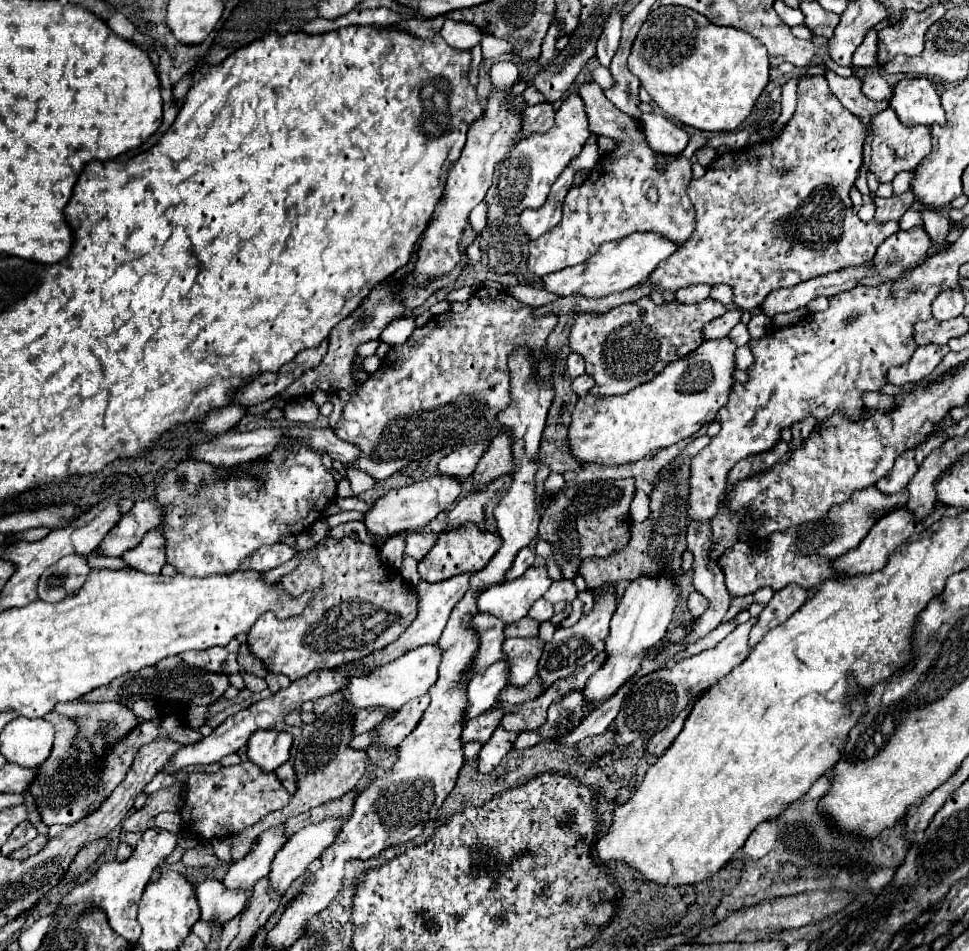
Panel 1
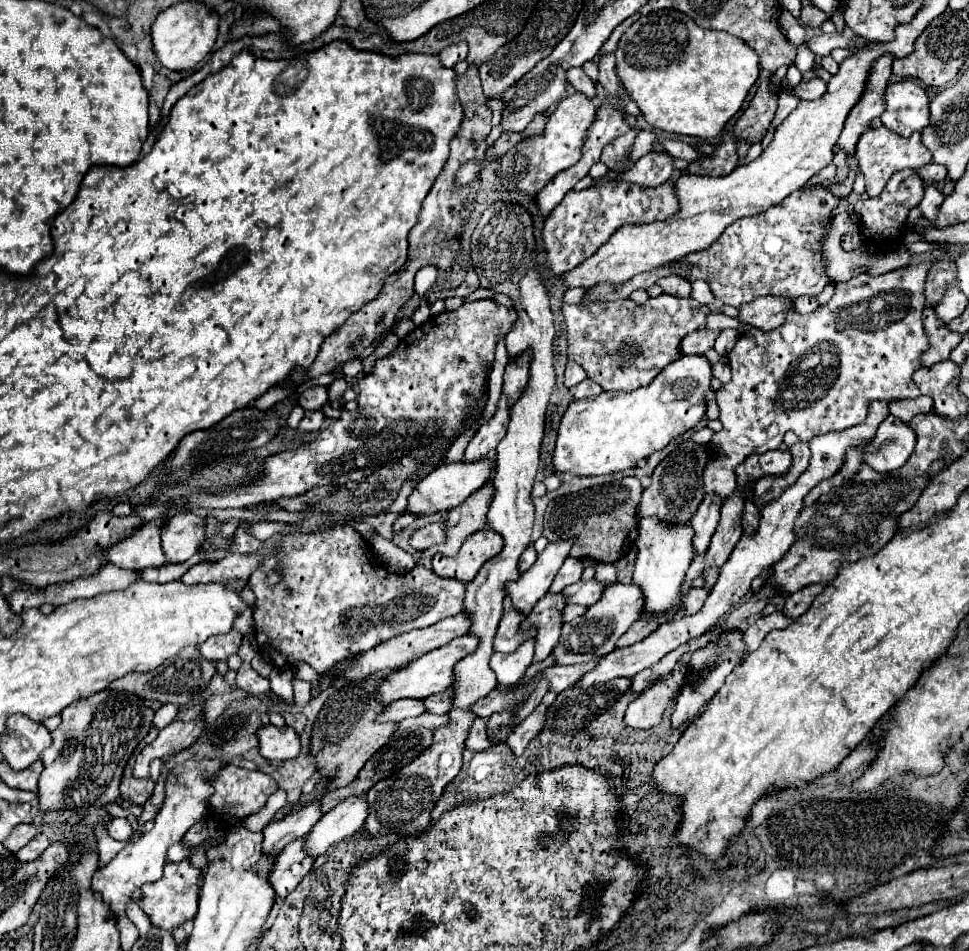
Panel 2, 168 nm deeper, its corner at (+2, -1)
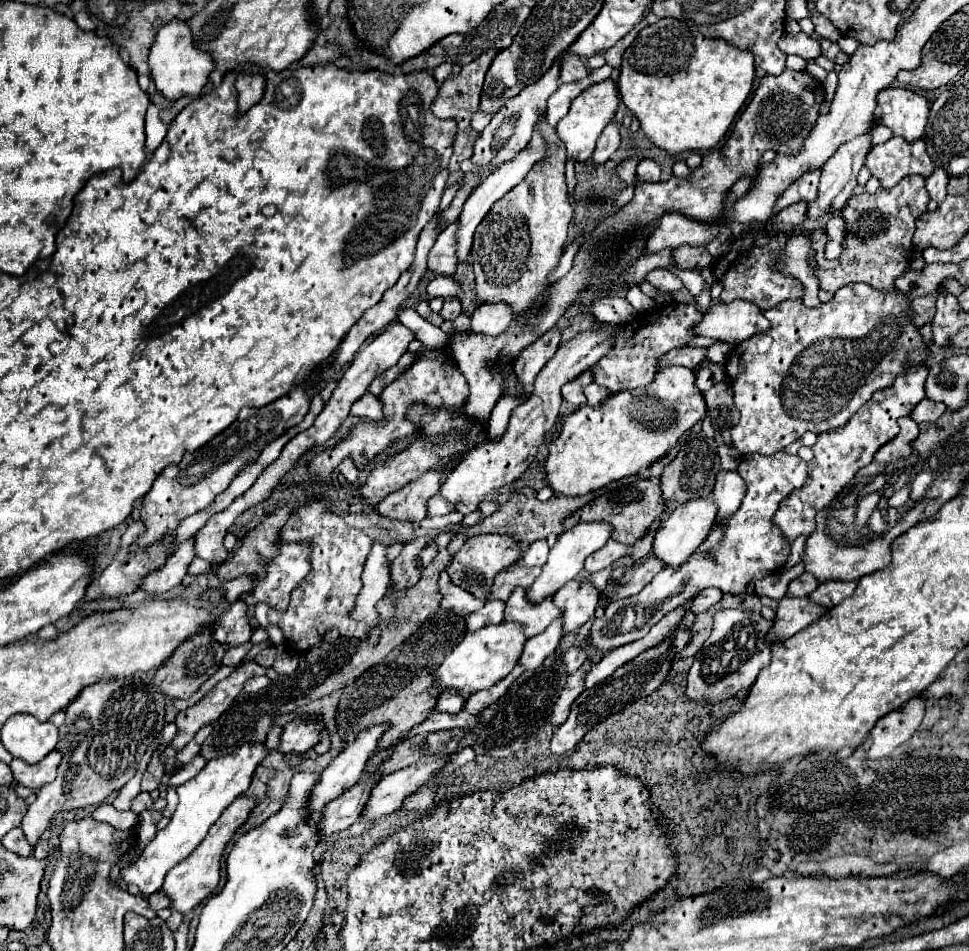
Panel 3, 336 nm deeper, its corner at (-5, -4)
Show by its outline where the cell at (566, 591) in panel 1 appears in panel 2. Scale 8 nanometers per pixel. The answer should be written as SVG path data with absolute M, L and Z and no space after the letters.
M590 579L590 581L578 581L574 585L568 585L564 593L568 597L568 603L580 603L588 607L590 603L596 603L600 599L600 595L604 593L604 587L608 587L608 583Z

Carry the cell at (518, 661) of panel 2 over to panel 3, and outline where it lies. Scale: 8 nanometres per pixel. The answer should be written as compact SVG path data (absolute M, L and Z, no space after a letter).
M559 618L555 622L551 622L551 626L541 632L539 636L533 636L525 642L525 648L517 660L519 666L523 666L523 670L537 670L541 666L541 662L553 654L553 650L559 646L561 640L561 630L559 630Z

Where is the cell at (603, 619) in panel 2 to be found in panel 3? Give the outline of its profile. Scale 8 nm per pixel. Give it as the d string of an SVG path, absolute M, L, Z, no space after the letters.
M779 452L773 456L749 454L739 464L739 476L745 480L747 492L735 514L727 522L715 526L699 550L691 556L691 562L679 570L661 570L639 594L611 602L605 608L603 618L595 618L587 636L587 646L595 652L609 652L623 644L643 638L653 624L657 624L673 606L699 594L703 588L715 586L721 592L743 594L751 580L763 578L779 570L787 556L789 544L781 530L773 524L773 514L779 502L793 490L799 490L807 480L807 462L801 456Z

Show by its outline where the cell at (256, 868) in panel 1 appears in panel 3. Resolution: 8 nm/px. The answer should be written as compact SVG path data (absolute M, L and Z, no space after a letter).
M371 726L363 730L339 756L323 770L319 782L313 786L311 796L309 796L309 810L311 814L321 814L325 806L339 798L343 790L355 786L359 782L363 768L367 764L367 758L375 754L377 750L377 740L385 732L387 726Z

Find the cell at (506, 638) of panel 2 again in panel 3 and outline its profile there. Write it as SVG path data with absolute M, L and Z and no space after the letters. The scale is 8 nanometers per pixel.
M521 586L513 590L505 608L505 620L521 622L525 626L527 638L541 634L559 616L561 616L561 610L551 602L551 598L547 598L541 604L531 604L525 600L525 588Z

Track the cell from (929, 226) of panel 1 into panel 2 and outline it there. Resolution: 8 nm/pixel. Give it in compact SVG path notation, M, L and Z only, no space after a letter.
M928 183L928 185L926 185L924 199L920 201L918 207L920 207L920 211L922 211L922 215L924 215L926 219L934 219L936 213L938 213L938 209L940 209L940 205L942 205L942 201L944 201L942 191L940 191L936 185Z

